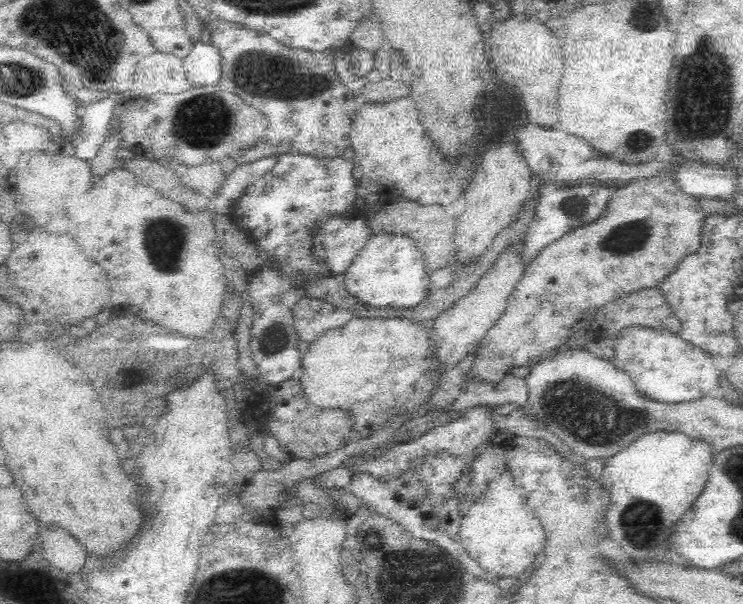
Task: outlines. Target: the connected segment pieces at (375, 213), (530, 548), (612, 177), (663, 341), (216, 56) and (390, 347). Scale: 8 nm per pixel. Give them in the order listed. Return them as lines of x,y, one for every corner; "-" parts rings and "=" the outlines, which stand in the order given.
403,199
401,202
384,204
381,208
375,208
373,205
368,214
365,221
369,226
372,226
374,234
380,234
380,232
392,232
392,234
404,232
406,234
410,230
410,238
416,242
418,250
424,256
428,274
432,270
436,270
436,268
444,268
446,266
448,254
450,254
448,252
448,244
450,244
450,236
452,236
454,224
452,224
452,218
446,216
442,206
432,204
432,206
424,208
424,206
418,206
416,202
408,202
408,200
=
507,467
487,484
476,500
466,504
462,515
458,536
468,557
500,576
524,572
546,542
546,532
538,516
524,504
524,498
514,486
514,475
=
534,123
528,124
528,128
518,126
511,136
510,140
516,144
518,153
522,154
529,169
534,175
541,177
542,181
576,181
577,179
586,181
588,178
596,178
601,184
609,182
617,186
626,186
637,178
657,175
668,164
668,162
660,162
658,158
644,164
622,164
618,161
602,159
590,149
583,138
568,134
559,128
546,130
=
622,328
610,342
614,348
612,364
632,378
634,388
658,404
680,404
702,398
721,378
714,368
712,358
700,352
678,334
666,332
665,328
=
206,37
193,43
183,63
187,80
194,87
219,84
222,76
220,51
=
352,318
341,327
322,331
302,354
302,377
299,378
304,398
312,405
323,410
342,408
353,414
354,430
359,436
369,436
371,431
384,427
394,416
391,410
398,407
398,414
407,414
422,408
428,400
436,383
427,378
431,361
431,342
429,333
418,325
416,320
408,318

